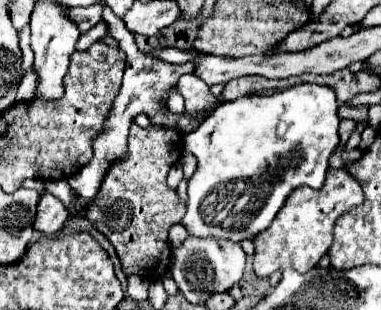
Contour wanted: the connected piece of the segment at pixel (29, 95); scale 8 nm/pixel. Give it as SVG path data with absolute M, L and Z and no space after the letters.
M28 72L28 74L22 78L22 82L20 82L20 88L18 88L16 102L26 102L26 100L32 100L32 98L34 98L36 84L38 84L38 78L36 78L36 74Z

